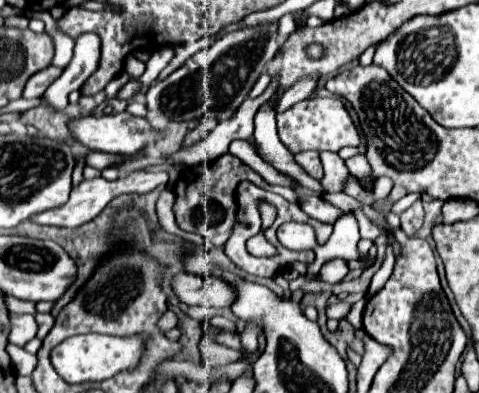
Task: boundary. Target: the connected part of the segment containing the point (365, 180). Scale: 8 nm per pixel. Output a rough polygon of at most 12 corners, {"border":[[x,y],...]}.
{"border":[[366,156],[346,160],[348,172],[368,192],[378,178],[372,174]]}

